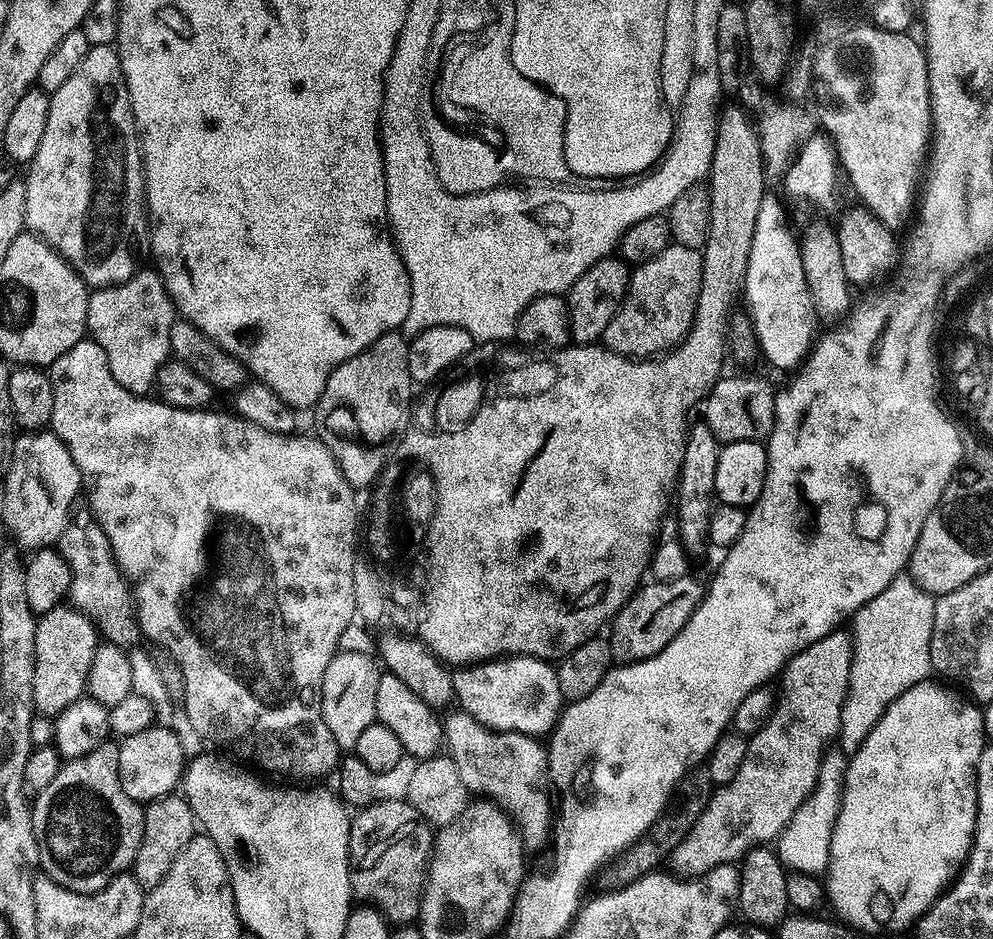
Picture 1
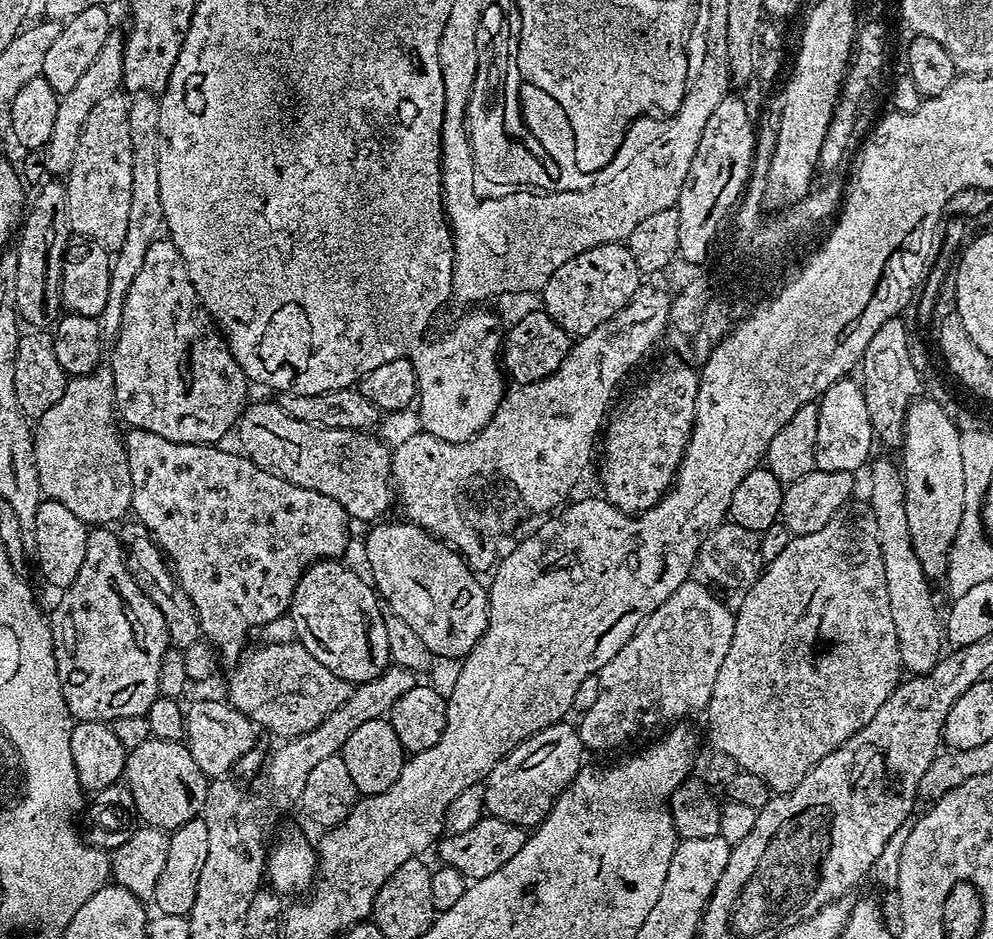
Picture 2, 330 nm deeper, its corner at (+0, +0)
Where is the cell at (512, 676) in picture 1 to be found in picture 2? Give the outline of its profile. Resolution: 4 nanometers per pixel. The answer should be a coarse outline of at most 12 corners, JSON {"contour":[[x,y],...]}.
{"contour":[[369,527],[387,611],[433,657],[488,629],[481,577],[429,529]]}

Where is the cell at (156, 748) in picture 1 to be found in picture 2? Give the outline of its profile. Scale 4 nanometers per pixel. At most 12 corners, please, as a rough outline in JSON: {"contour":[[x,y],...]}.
{"contour":[[149,738],[123,779],[139,819],[171,830],[201,815],[209,777],[187,743]]}

